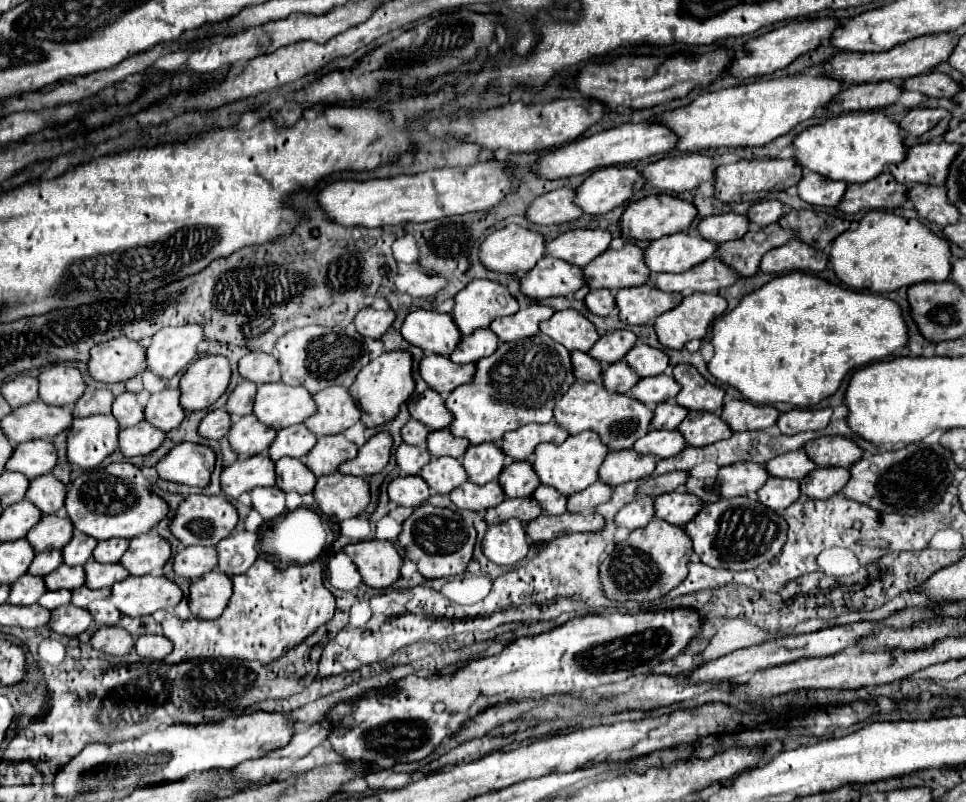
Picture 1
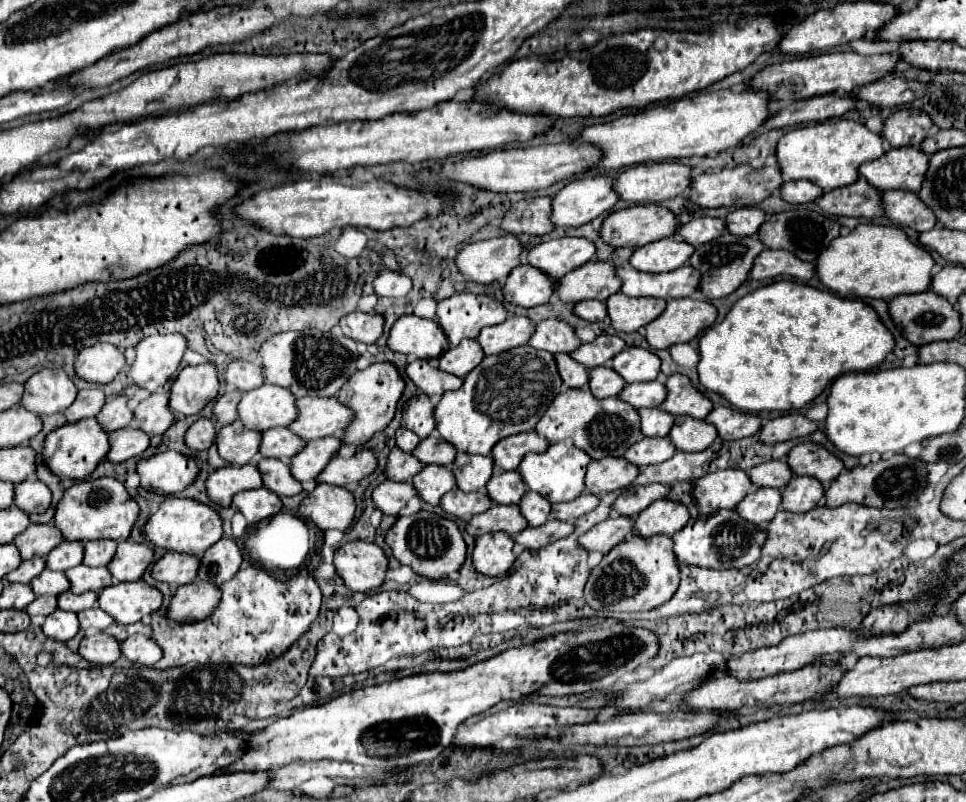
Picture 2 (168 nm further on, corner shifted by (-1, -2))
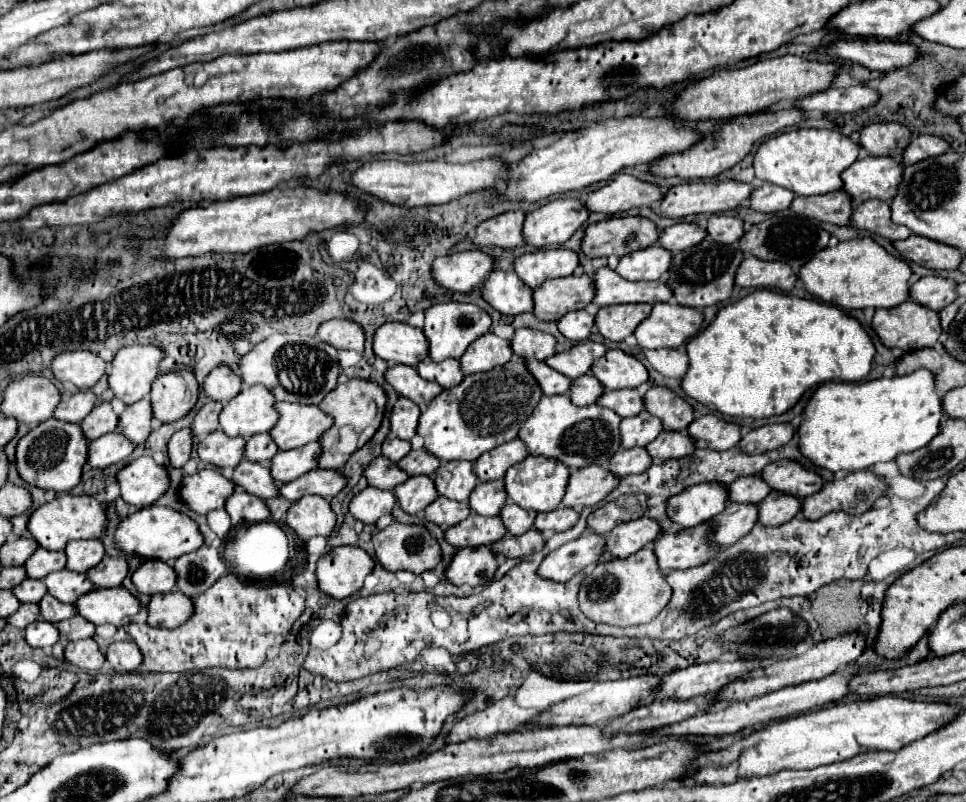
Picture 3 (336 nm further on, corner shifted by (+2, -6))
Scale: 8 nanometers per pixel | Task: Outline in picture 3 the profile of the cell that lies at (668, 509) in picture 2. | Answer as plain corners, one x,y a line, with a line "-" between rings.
642,516
628,524
618,524
612,532
606,534
606,552
602,554
600,562
612,558
626,558
642,550
644,546
650,546
652,540
656,540
656,536
660,534
662,526
648,516

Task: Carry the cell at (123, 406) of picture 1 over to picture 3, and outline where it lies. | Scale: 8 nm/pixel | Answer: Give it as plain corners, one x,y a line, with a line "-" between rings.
102,402
82,420
80,426
84,428
84,434
88,440
96,440
118,428
118,416
114,414
110,402

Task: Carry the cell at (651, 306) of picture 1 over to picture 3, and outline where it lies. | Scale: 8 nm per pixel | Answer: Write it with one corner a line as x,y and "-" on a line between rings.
620,304
620,306
604,306
596,314
596,326
600,334
608,340
622,342
630,336
636,326
648,318
652,312
650,304

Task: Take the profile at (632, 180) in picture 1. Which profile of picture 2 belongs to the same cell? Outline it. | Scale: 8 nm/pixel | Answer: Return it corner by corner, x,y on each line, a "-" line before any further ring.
579,176
553,196
551,222
557,228
583,226
609,212
617,200
609,176

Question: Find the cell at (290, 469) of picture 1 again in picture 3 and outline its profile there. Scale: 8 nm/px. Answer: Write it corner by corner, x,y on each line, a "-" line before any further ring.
242,460
238,464
238,468
234,470
234,476
232,480
244,488
246,492
262,498
262,500
268,500
268,498
278,498
280,492
276,492
278,484
276,480
272,480
272,474
270,474
270,468
258,464
258,462
250,462
250,460

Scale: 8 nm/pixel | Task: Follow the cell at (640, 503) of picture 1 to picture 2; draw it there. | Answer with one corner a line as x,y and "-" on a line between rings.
613,516
613,518
599,522
583,536
579,536
579,546
585,548
587,552
607,554
613,546
617,546
629,536
631,536
631,518

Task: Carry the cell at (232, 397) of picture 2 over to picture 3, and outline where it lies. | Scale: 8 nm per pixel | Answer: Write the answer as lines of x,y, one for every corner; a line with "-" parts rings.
212,400
212,402
208,402
206,406
200,408
200,412
196,414
196,418
194,418
194,422
192,422
192,432
194,432
196,438
204,438
204,436
208,436
210,432
218,430
218,426
220,426
220,424
218,424
220,408
222,408
222,404
216,402
216,400

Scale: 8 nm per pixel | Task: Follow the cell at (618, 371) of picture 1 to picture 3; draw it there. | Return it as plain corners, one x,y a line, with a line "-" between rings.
586,374
580,376
576,380
572,380
572,388
570,388
570,400
578,406
588,406
592,402
598,400
598,396
604,394
602,384
596,380
596,376

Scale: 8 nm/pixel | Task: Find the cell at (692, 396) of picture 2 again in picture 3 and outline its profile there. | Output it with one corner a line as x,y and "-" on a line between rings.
652,386
644,394
646,410
660,418
666,430
686,430
694,420
694,408
666,386

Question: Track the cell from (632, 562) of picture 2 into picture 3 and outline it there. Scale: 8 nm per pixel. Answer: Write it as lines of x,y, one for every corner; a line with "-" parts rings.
646,546
624,560
608,560
608,564
598,564
592,574
582,580
578,602
584,616
592,622
626,628
654,620
658,612
666,608
670,594
672,588
668,588
664,574
656,566
656,554
650,546

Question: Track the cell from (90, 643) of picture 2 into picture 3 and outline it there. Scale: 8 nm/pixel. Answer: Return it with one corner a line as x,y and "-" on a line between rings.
86,638
80,642
70,642
64,650
64,656
70,664
78,666
80,670
90,670
90,672
100,670
106,662
104,652
92,638

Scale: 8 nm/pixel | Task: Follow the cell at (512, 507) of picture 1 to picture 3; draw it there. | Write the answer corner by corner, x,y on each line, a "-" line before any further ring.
472,512
466,520
446,530
446,540
458,548
464,548
464,546
494,544
506,534
508,530
504,528
504,522
500,520
500,516
488,518
488,516
476,516

